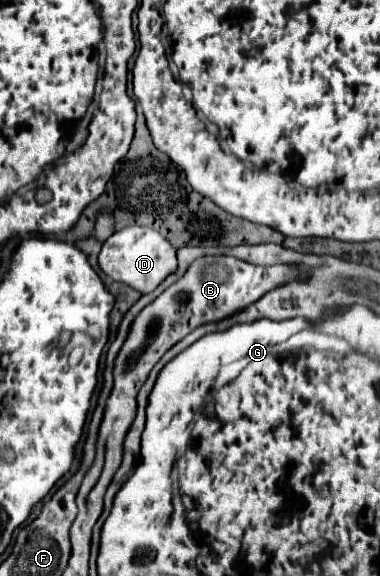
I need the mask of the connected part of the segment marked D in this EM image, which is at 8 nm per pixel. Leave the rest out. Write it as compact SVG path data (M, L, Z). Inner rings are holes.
M130 226L114 232L104 244L98 256L100 270L116 282L124 282L130 288L138 290L140 294L148 294L160 286L160 282L176 272L176 250L156 232L142 226Z

